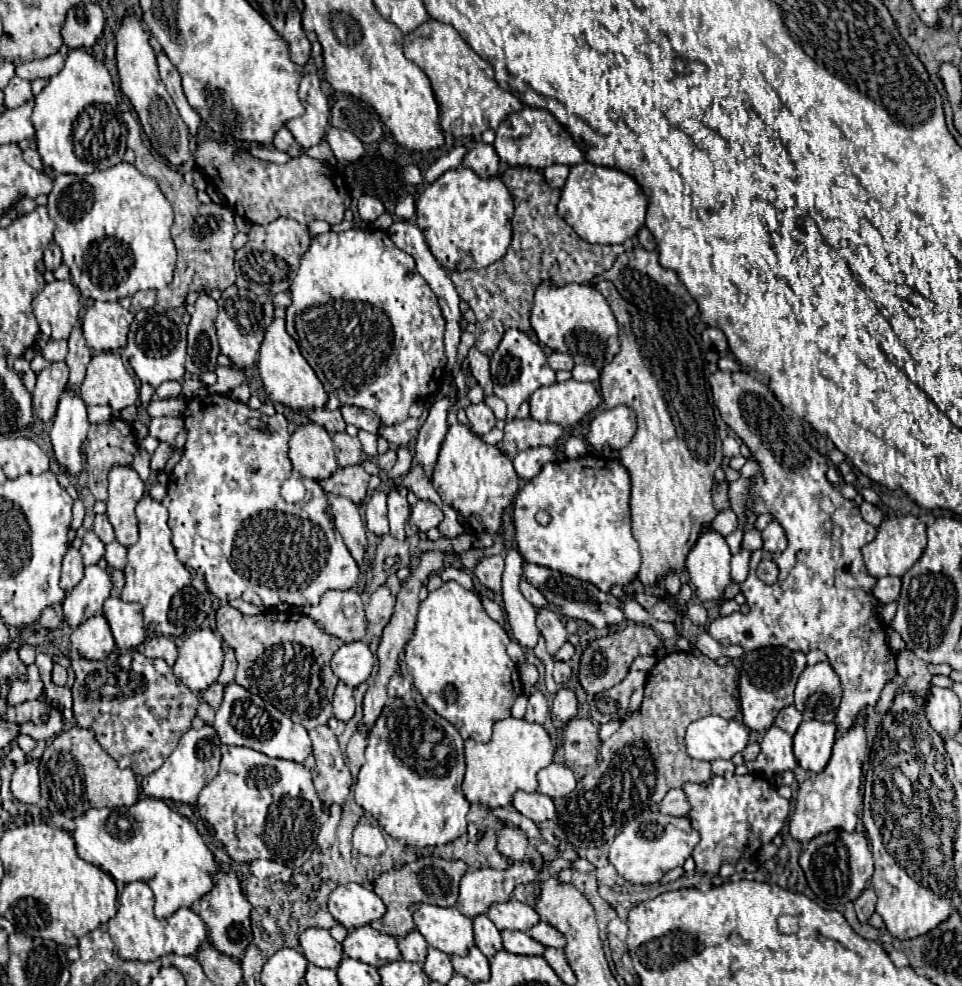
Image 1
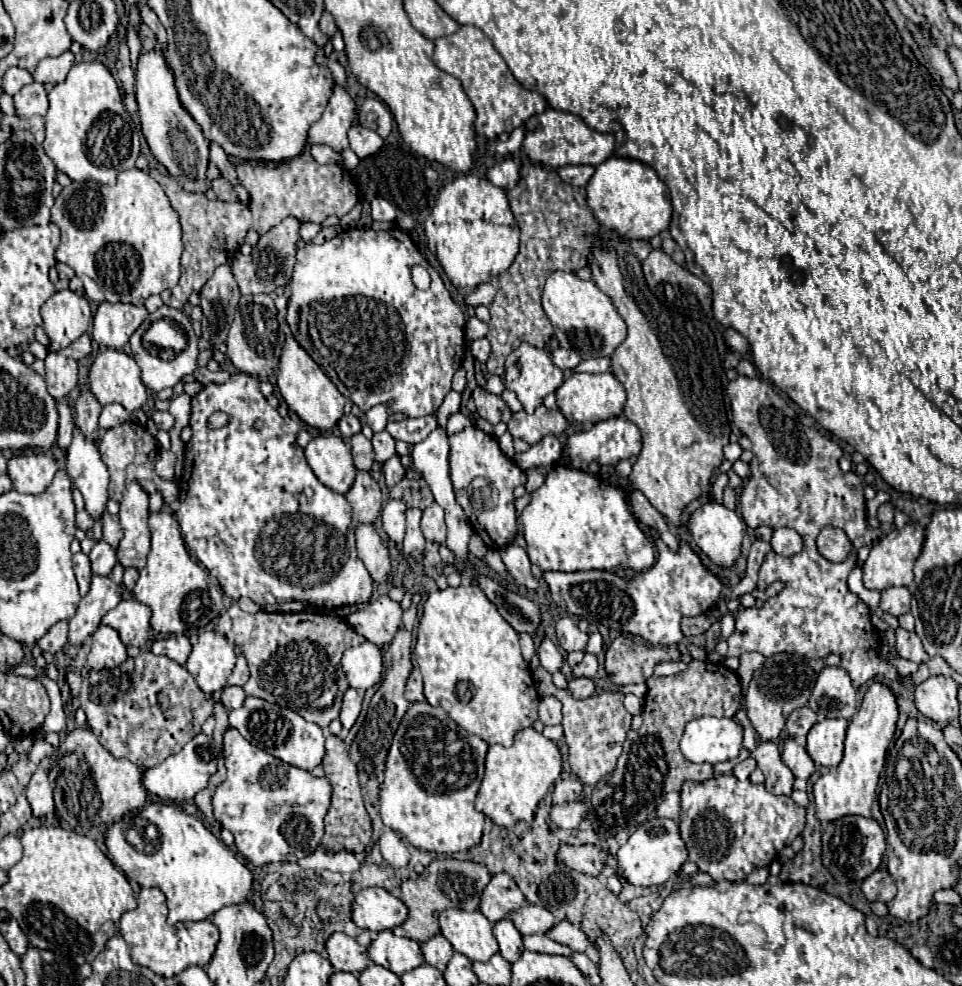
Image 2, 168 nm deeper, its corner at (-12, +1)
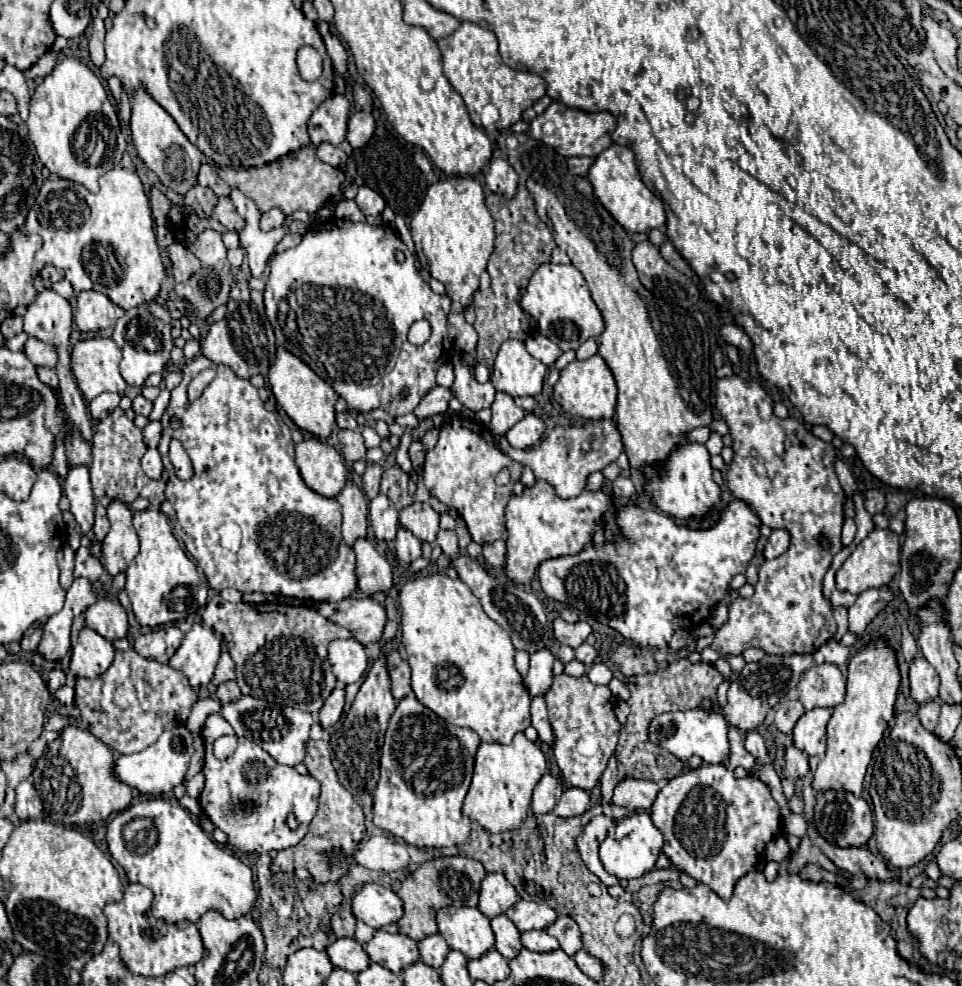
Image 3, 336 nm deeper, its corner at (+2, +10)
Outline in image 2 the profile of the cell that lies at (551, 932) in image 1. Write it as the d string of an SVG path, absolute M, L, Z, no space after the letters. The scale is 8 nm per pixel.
M561 921L555 927L551 927L547 931L547 937L553 939L553 941L557 941L557 943L561 943L561 945L567 945L569 949L579 951L579 953L583 953L589 947L587 935L579 927L571 925L569 921Z

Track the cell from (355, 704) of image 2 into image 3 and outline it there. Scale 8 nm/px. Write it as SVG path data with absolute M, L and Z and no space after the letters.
M337 682L335 690L331 692L331 696L325 700L321 712L319 712L319 724L321 728L331 728L337 724L337 720L343 714L343 704L345 704L345 684Z

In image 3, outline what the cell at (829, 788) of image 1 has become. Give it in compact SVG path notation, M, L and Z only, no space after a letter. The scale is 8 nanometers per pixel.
M883 638L871 640L849 660L847 698L843 704L833 708L831 720L827 724L827 754L815 770L815 790L847 790L855 796L861 796L863 778L873 750L883 738L883 730L889 726L889 720L893 718L899 684L901 674L895 650Z

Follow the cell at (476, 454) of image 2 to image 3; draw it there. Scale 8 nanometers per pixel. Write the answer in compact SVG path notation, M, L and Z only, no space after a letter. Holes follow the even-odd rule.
M451 416L439 432L437 446L425 454L423 484L431 496L453 508L465 520L473 542L487 544L505 536L503 510L511 498L513 484L521 478L521 472L523 464L511 460L499 450L489 428L475 420ZM501 468L509 468L511 472L511 482L507 486L495 484L495 476Z

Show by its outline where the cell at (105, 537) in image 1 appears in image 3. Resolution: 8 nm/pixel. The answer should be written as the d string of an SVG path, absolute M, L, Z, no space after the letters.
M97 504L97 510L95 510L95 526L93 526L93 532L95 532L95 540L101 542L107 532L109 532L109 520L107 520L107 510L103 504Z

